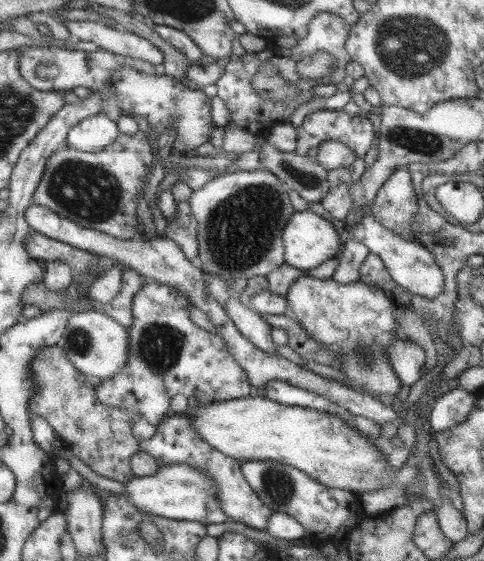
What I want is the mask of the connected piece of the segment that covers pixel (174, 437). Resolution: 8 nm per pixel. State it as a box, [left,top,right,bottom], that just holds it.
[140,413,274,529]

